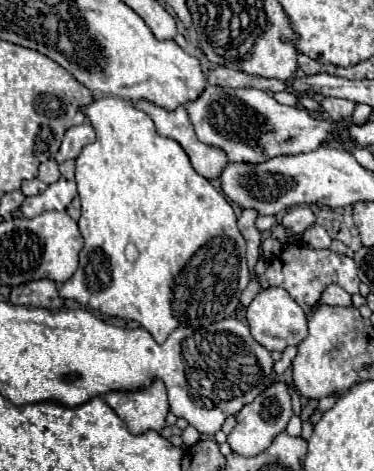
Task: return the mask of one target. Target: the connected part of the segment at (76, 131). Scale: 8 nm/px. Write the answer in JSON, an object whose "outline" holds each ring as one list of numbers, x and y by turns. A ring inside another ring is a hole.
{"outline":[[81,124,81,126,71,126,67,132,65,132,65,138,61,142,61,148,59,152,55,154,55,160,61,164,65,160,71,160,71,158,77,158,77,154,81,152,81,148,89,142,93,142,95,134,93,134,93,128,87,124]]}

